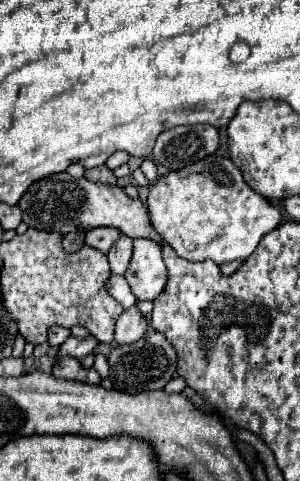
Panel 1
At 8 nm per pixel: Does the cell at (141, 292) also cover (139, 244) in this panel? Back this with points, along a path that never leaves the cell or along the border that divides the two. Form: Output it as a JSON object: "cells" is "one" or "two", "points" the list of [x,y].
{"cells":"one","points":[[141,288]]}

